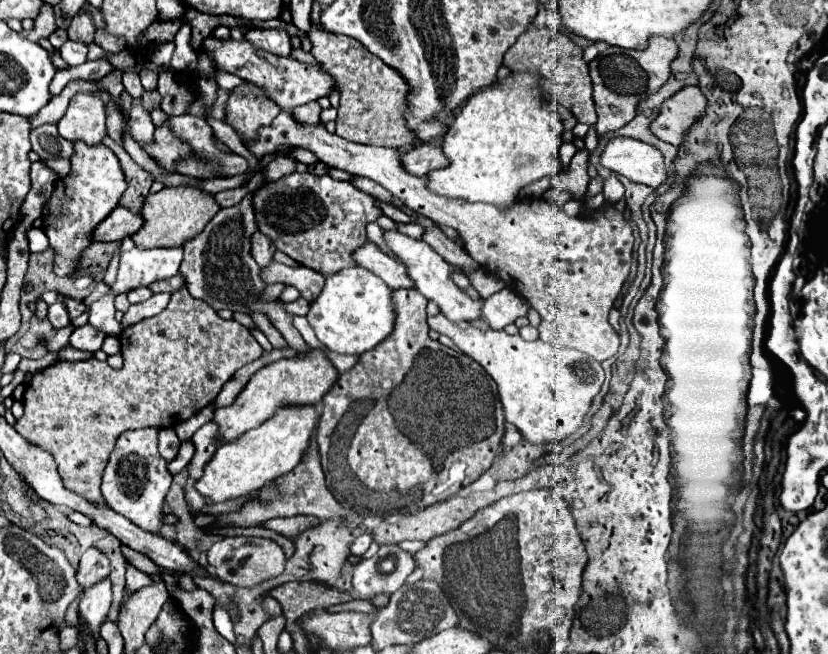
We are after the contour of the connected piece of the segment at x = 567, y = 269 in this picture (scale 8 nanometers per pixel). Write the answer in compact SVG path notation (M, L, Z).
M284 109L268 127L260 127L252 143L244 145L256 157L274 153L282 145L302 147L312 151L328 167L338 167L380 183L406 207L428 215L442 227L454 227L464 239L468 255L498 275L506 287L520 293L540 313L540 339L572 347L596 361L606 361L618 351L618 333L610 327L608 313L628 279L634 237L630 223L614 207L596 211L592 219L582 219L568 217L558 205L542 197L526 197L506 213L490 203L446 199L428 191L424 177L406 173L396 149L344 141L328 133L324 123L300 123Z

